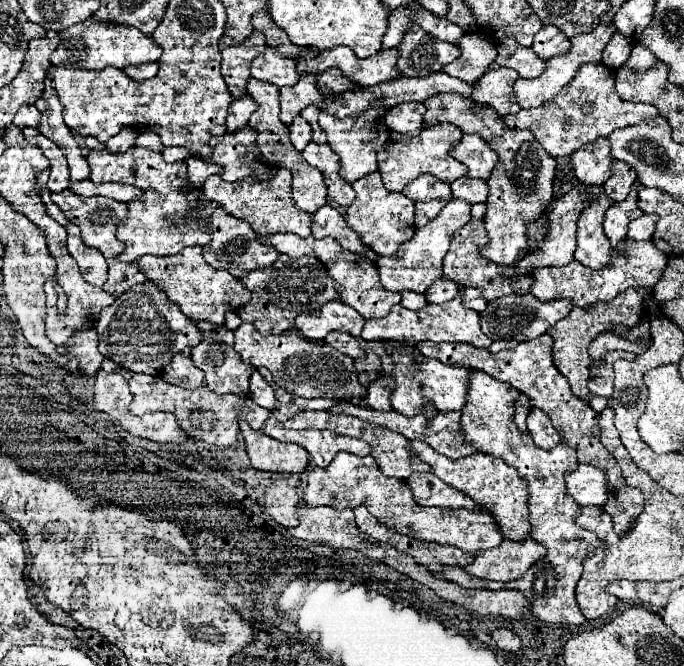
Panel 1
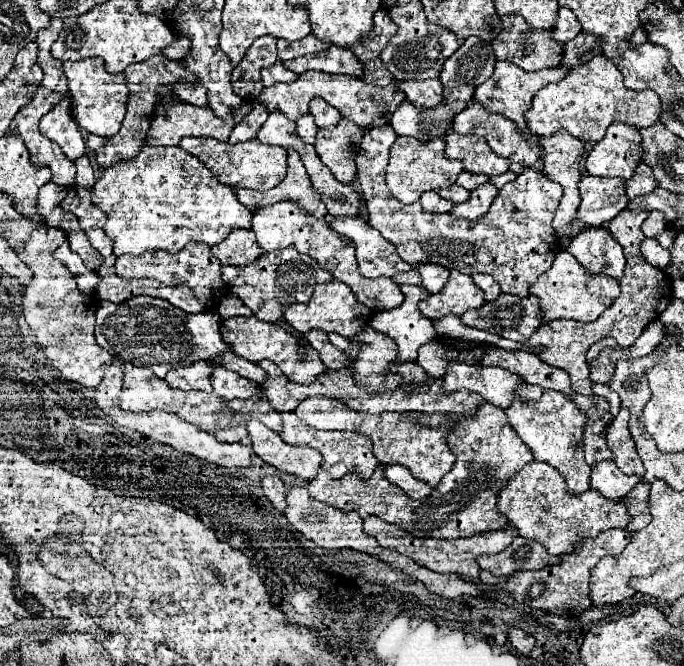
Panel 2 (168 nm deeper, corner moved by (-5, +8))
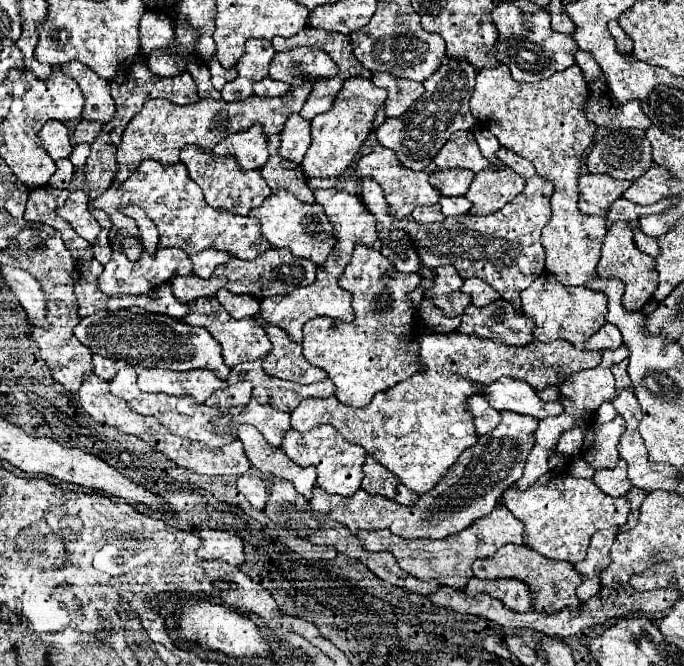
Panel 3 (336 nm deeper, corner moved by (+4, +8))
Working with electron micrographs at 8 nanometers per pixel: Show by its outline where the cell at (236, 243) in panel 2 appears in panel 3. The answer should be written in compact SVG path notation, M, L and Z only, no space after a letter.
M204 250L204 252L198 252L196 256L190 256L194 268L192 272L198 276L198 278L210 278L214 268L220 266L220 264L226 264L230 260L230 256L226 252L216 252L216 250Z

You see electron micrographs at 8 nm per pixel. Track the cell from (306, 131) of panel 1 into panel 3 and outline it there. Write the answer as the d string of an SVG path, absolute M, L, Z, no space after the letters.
M292 114L280 134L280 148L278 154L286 160L302 164L304 154L312 142L310 136L310 122L304 120L300 114Z

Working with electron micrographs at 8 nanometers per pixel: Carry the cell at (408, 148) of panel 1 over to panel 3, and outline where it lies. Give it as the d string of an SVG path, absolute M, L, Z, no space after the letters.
M376 148L372 154L362 156L354 164L354 172L350 176L346 176L346 178L340 178L340 176L338 178L308 178L308 186L310 186L310 190L342 188L342 190L346 190L346 192L350 192L354 196L360 196L362 194L362 182L360 180L362 178L374 178L374 182L378 182L382 192L384 192L390 216L404 218L404 216L410 216L416 206L438 204L440 194L436 192L436 188L432 188L428 184L428 176L430 176L428 170L424 170L424 172L408 172L406 168L400 168L398 160L392 156L392 152L388 152L388 148Z

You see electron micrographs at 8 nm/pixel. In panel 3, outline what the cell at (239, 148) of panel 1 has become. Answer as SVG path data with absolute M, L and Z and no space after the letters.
M194 146L184 148L180 152L180 160L186 164L188 176L202 188L206 202L220 212L232 212L238 216L248 216L248 212L252 208L258 208L272 192L268 188L266 180L262 180L260 170L240 172L240 168L236 168L236 160L216 160L212 154L200 152Z

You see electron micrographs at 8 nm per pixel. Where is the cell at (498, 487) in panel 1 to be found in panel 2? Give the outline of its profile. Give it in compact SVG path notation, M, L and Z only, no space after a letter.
M529 462L515 472L497 494L497 510L513 524L513 528L529 540L545 544L551 554L571 552L583 538L593 538L609 528L625 528L629 514L619 500L605 500L599 492L587 490L581 496L569 496L565 482L545 462Z

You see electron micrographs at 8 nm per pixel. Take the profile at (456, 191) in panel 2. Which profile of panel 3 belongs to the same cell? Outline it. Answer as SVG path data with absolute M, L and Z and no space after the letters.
M442 198L440 200L442 206L442 214L444 216L460 216L460 214L468 214L472 208L472 202L468 198Z

